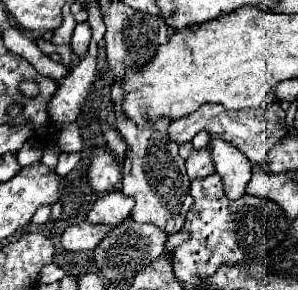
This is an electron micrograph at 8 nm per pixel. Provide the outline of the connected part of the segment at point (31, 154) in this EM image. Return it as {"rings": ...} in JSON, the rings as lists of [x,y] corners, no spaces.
{"rings":[[[24,145],[24,147],[16,153],[16,157],[18,157],[18,163],[20,163],[20,165],[30,165],[30,163],[34,163],[34,161],[40,161],[42,151],[36,149],[36,147]]]}

